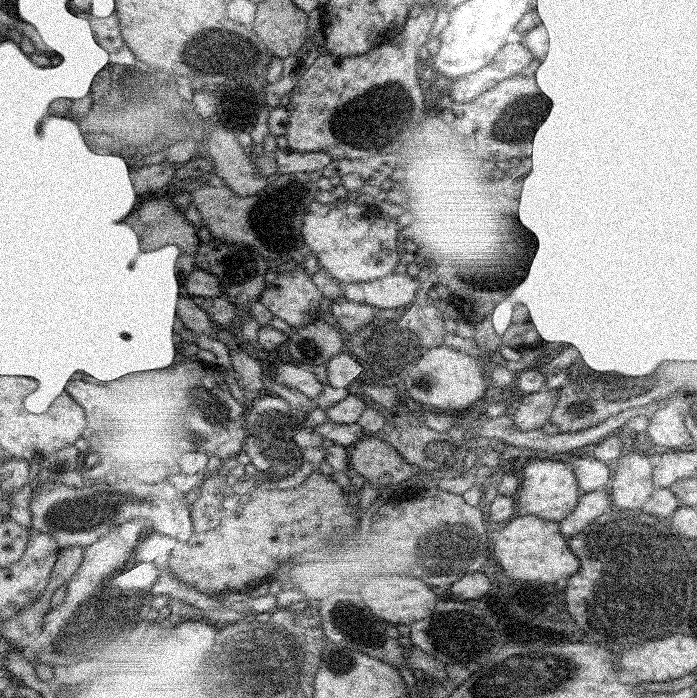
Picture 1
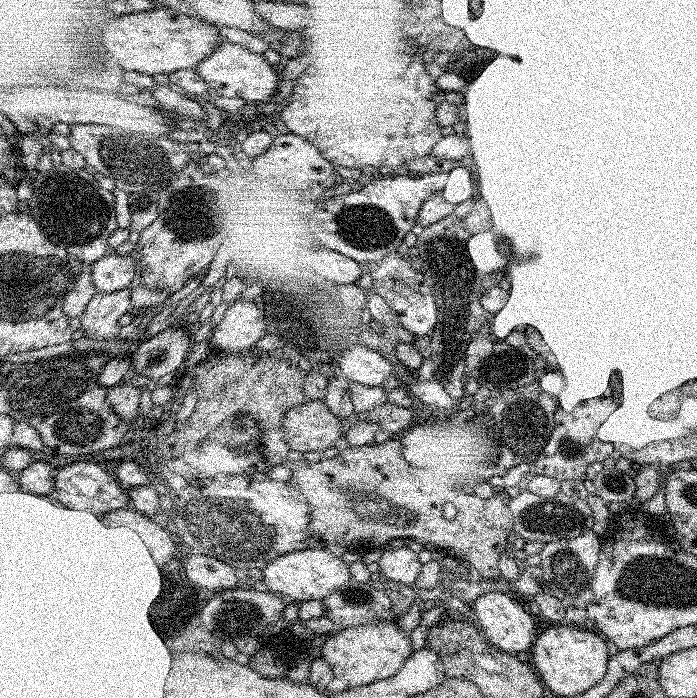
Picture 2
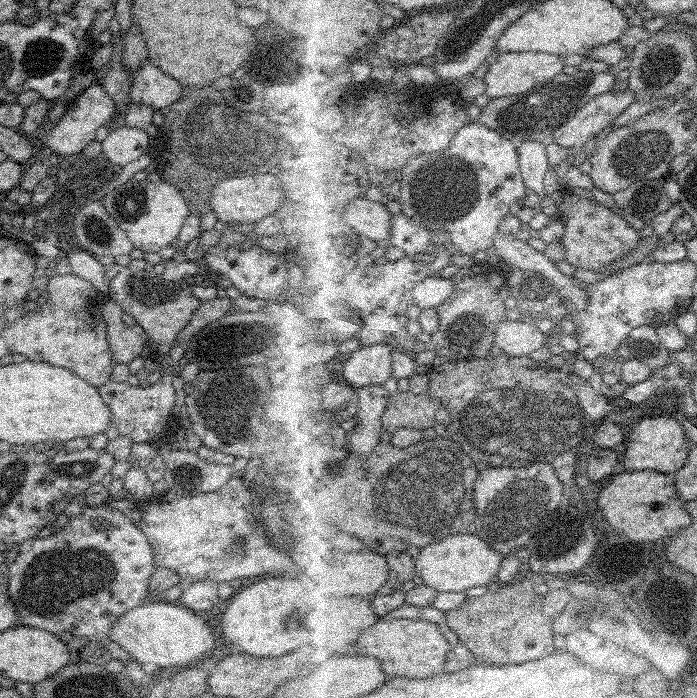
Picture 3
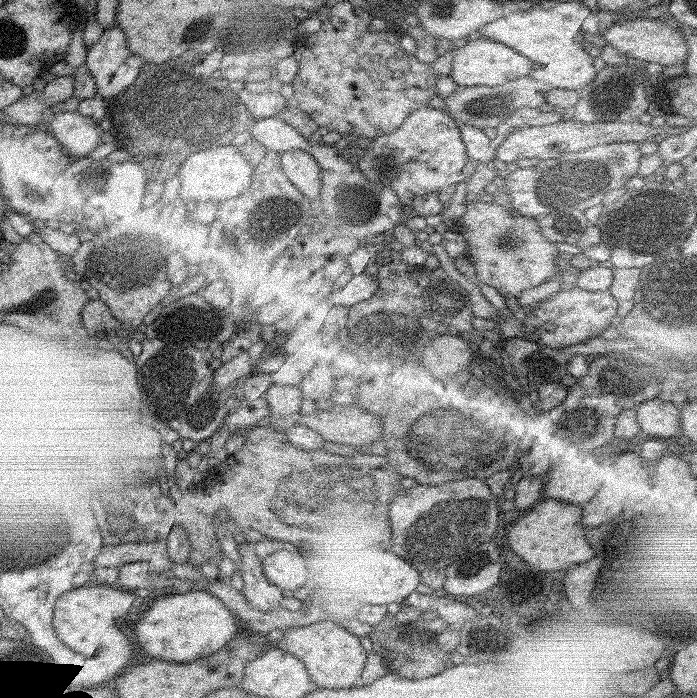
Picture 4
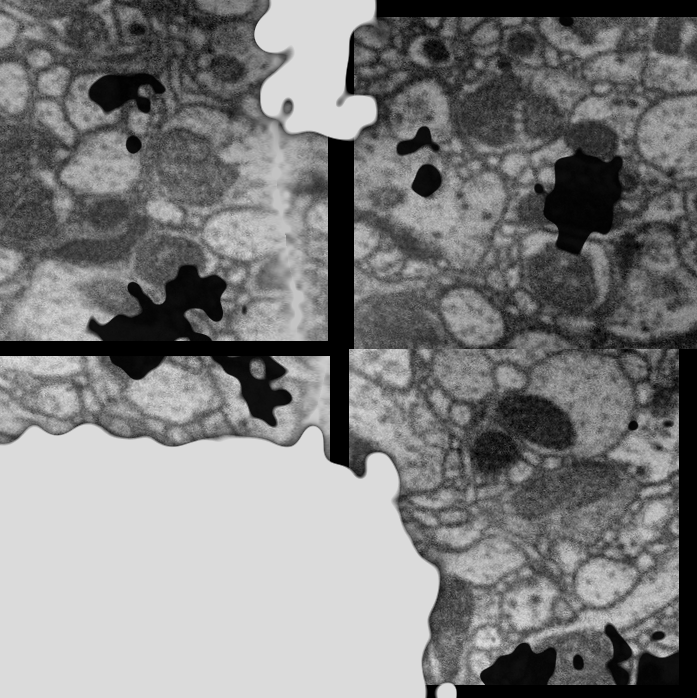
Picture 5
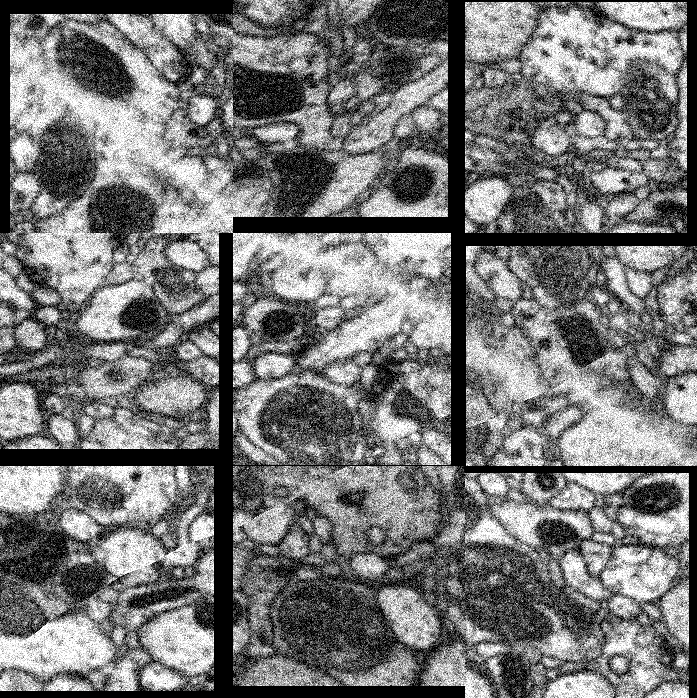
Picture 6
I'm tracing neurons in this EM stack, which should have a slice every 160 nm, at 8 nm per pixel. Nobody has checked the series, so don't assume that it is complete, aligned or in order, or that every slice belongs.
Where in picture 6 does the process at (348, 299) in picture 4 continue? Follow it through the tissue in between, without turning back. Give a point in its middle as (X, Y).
(183, 254)

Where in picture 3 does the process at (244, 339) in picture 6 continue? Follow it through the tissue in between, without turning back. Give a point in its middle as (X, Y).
(373, 365)

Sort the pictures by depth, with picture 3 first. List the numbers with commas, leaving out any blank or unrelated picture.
3, 4, 2, 5, 1, 6

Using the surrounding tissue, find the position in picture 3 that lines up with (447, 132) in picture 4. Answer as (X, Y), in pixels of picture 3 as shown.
(501, 146)

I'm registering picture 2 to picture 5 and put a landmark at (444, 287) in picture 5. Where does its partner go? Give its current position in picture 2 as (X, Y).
(476, 593)

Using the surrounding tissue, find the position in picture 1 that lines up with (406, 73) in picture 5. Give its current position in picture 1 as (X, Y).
(301, 407)

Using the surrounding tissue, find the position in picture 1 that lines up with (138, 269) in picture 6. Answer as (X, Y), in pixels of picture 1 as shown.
(439, 332)

